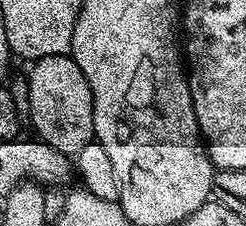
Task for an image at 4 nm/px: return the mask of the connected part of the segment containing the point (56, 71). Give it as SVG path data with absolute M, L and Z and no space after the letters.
M53 56L33 61L30 85L26 88L26 100L30 103L28 120L34 123L37 139L43 140L58 152L76 154L95 139L94 99L84 78L84 70L76 66L74 57Z

